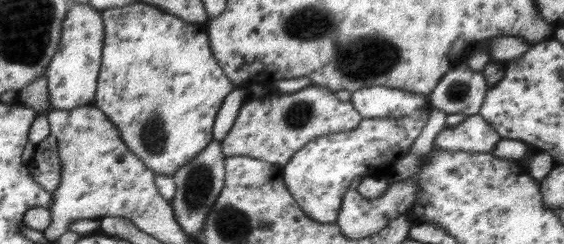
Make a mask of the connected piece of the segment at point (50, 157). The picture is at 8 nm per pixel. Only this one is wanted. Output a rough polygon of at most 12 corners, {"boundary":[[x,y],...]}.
{"boundary":[[50,134],[26,164],[50,192],[61,178],[58,142]]}

